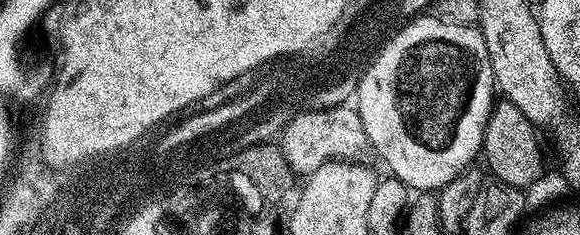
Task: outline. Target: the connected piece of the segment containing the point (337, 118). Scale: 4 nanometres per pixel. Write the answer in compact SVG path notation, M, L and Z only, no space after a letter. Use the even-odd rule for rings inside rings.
M340 104L332 109L297 112L286 124L280 134L280 146L295 175L312 174L329 161L357 162L361 158L358 156L367 152L366 132L357 108L348 108Z

